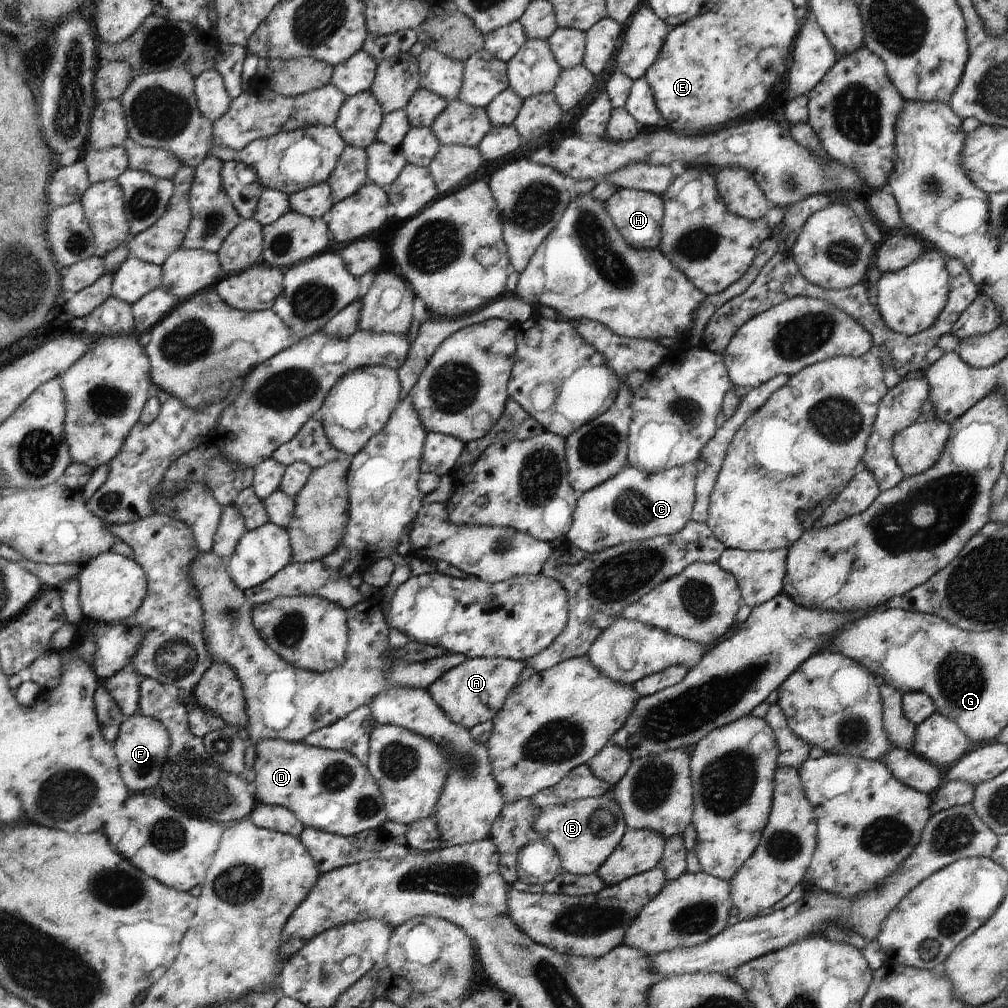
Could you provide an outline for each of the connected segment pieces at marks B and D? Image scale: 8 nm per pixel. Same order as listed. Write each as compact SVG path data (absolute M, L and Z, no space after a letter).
M609 794L552 805L536 816L532 828L556 849L561 868L575 875L596 873L628 829L622 809Z
M266 738L256 742L254 770L258 804L280 805L294 813L305 826L327 833L351 837L366 830L382 827L387 821L383 793L368 770L356 756L348 752L313 747L303 742L288 742L282 739Z

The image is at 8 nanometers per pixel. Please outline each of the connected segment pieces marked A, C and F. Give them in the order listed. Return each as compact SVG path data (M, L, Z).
M504 657L467 658L462 664L440 676L427 689L434 702L454 724L460 724L460 728L464 726L471 729L487 720L492 720L502 710L506 696L519 682L524 667L526 667L524 661Z
M696 462L659 473L647 473L628 466L614 478L578 495L572 526L564 537L584 552L597 553L626 542L642 542L660 535L676 534L691 520L695 503L695 478Z
M138 712L122 722L118 736L113 741L113 747L120 764L120 776L128 786L128 790L144 792L159 784L162 765L166 762L169 746L168 732L156 718L142 716Z

